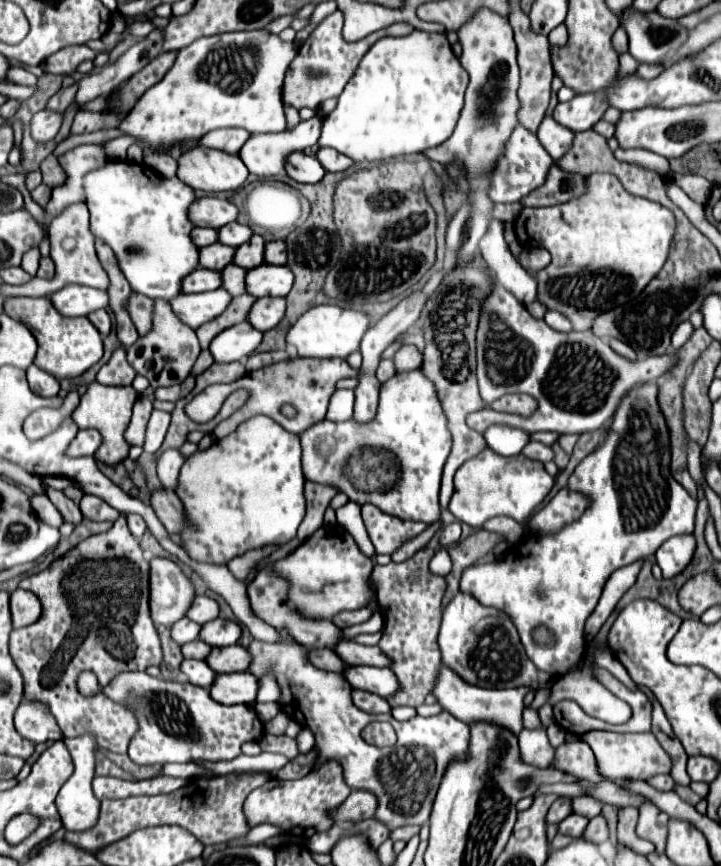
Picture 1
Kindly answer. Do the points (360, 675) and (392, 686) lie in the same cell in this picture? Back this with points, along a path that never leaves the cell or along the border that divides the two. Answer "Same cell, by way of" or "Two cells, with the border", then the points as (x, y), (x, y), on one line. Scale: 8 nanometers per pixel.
Same cell, by way of (376, 678)

